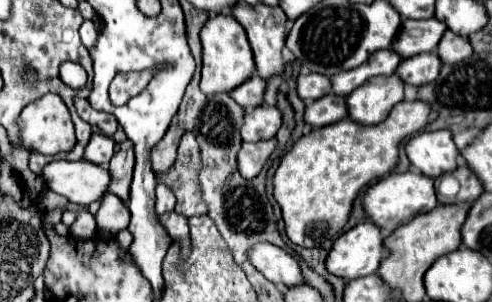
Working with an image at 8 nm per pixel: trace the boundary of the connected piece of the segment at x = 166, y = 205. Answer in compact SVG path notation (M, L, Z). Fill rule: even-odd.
M157 185L157 203L155 203L155 211L157 211L157 215L163 215L163 213L167 213L167 211L173 211L175 209L175 203L177 203L177 199L175 199L175 193L173 193L173 189L169 189L167 185Z

